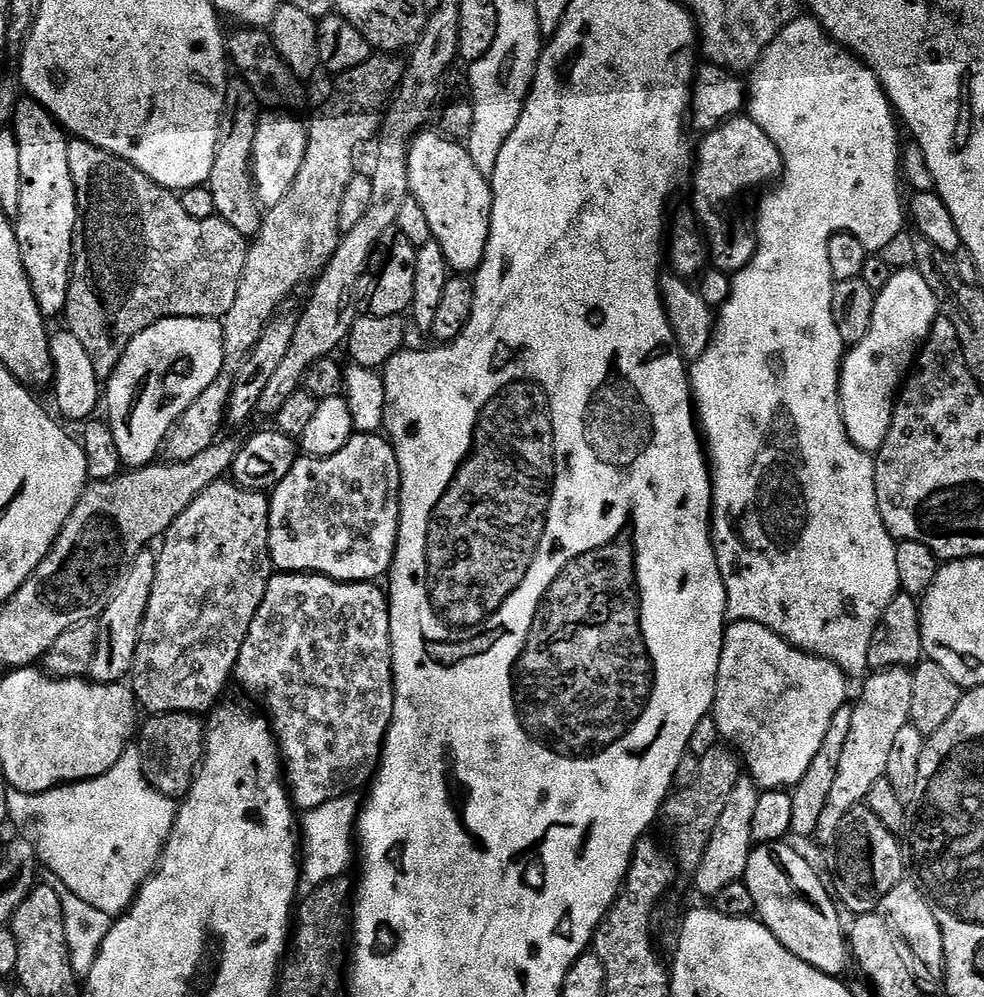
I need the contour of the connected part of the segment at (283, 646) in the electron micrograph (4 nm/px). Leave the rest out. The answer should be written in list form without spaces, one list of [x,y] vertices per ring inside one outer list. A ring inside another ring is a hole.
[[[286,572],[273,575],[266,586],[266,598],[262,598],[262,606],[258,606],[258,614],[254,614],[254,622],[250,622],[250,630],[246,634],[246,642],[238,654],[235,683],[240,683],[252,696],[260,696],[264,703],[263,711],[272,726],[272,733],[280,745],[280,758],[286,773],[286,783],[297,809],[307,810],[322,806],[322,802],[330,802],[330,798],[338,798],[355,793],[356,788],[363,789],[375,777],[380,765],[380,754],[384,749],[384,735],[392,725],[394,714],[394,682],[392,681],[392,639],[390,638],[390,614],[388,613],[388,597],[383,587],[372,582],[347,584],[345,580],[331,580],[328,576],[317,576],[306,572]]]

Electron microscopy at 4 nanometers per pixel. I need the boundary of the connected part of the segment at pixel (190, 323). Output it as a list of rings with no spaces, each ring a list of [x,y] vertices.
[[[168,316],[154,326],[142,330],[124,351],[124,357],[106,381],[104,404],[108,406],[107,421],[117,443],[121,463],[129,469],[142,468],[153,463],[161,455],[164,439],[170,434],[174,422],[186,414],[186,410],[218,378],[224,365],[224,326],[220,320],[206,318],[182,318]]]

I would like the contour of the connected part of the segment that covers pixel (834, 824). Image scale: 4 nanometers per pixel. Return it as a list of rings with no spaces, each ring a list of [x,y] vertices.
[[[881,668],[873,671],[864,682],[864,689],[852,708],[850,734],[846,734],[846,746],[842,749],[842,759],[838,761],[838,778],[834,778],[830,798],[826,798],[826,806],[816,827],[818,840],[828,845],[836,839],[841,818],[850,814],[850,810],[861,807],[868,799],[870,786],[886,776],[894,738],[898,730],[910,724],[910,694],[914,694],[914,686],[909,669]]]

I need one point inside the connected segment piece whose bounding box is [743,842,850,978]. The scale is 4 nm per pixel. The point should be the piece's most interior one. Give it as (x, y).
(789, 898)

